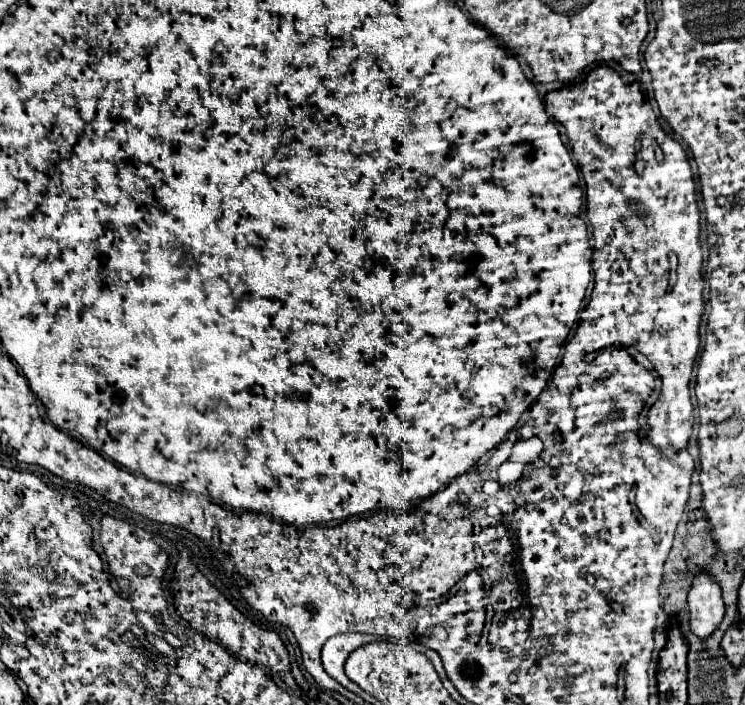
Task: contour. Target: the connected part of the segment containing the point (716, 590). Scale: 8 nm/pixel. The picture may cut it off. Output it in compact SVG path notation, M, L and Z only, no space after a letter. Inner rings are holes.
M697 573L689 589L691 607L691 631L705 639L711 635L725 615L725 605L721 597L721 587L707 573Z

